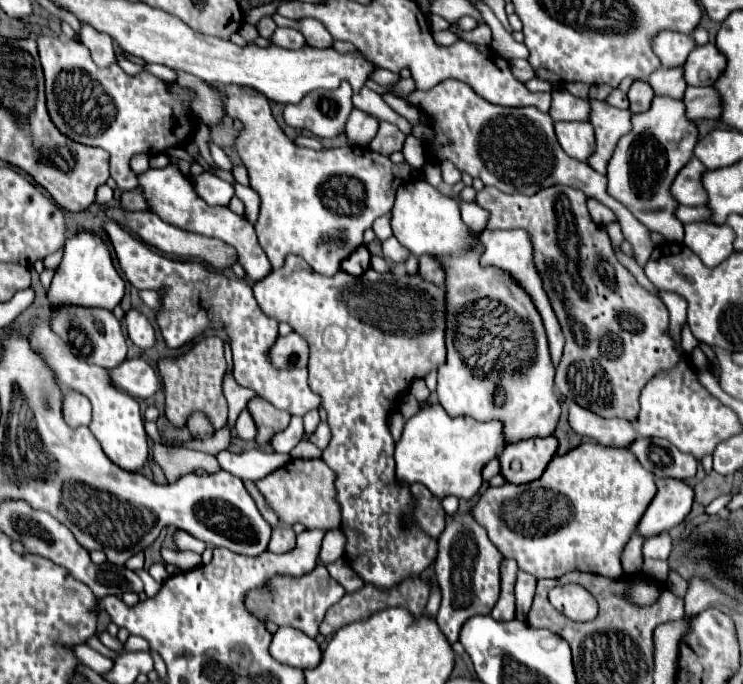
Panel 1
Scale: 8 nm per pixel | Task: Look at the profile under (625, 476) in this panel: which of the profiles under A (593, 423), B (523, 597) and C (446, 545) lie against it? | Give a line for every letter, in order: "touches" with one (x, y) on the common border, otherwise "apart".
A: touches (607, 444)
B: touches (529, 573)
C: touches (487, 534)

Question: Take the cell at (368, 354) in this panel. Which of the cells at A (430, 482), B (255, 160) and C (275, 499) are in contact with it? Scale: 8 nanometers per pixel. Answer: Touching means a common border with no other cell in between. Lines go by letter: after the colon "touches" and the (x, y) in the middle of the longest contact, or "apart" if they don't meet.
A: touches (395, 468)
B: touches (307, 263)
C: touches (335, 487)

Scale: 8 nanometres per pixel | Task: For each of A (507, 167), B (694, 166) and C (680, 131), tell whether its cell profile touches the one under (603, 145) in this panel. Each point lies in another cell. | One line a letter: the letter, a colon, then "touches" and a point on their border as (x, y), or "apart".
A: touches (594, 169)
B: apart
C: touches (617, 142)

